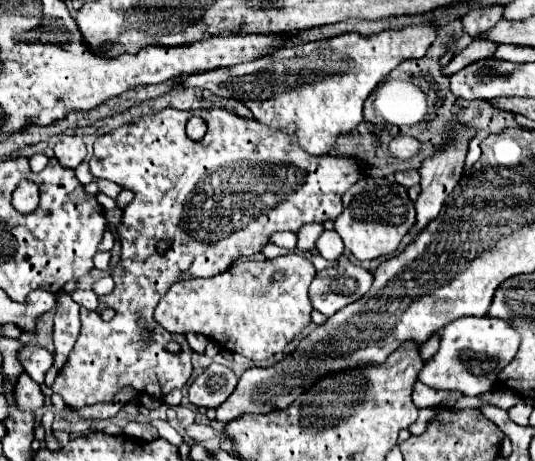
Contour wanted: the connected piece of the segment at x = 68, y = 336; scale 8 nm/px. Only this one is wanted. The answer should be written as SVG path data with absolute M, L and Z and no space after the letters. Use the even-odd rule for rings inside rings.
M59 293L57 295L57 313L55 313L55 361L53 367L61 371L69 359L69 353L73 349L73 343L77 341L79 335L79 305L67 295Z

